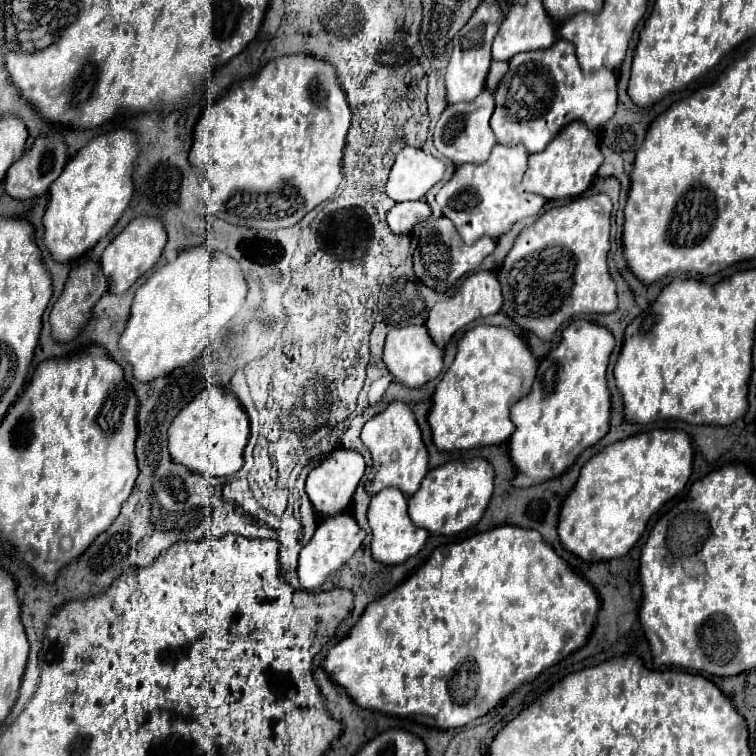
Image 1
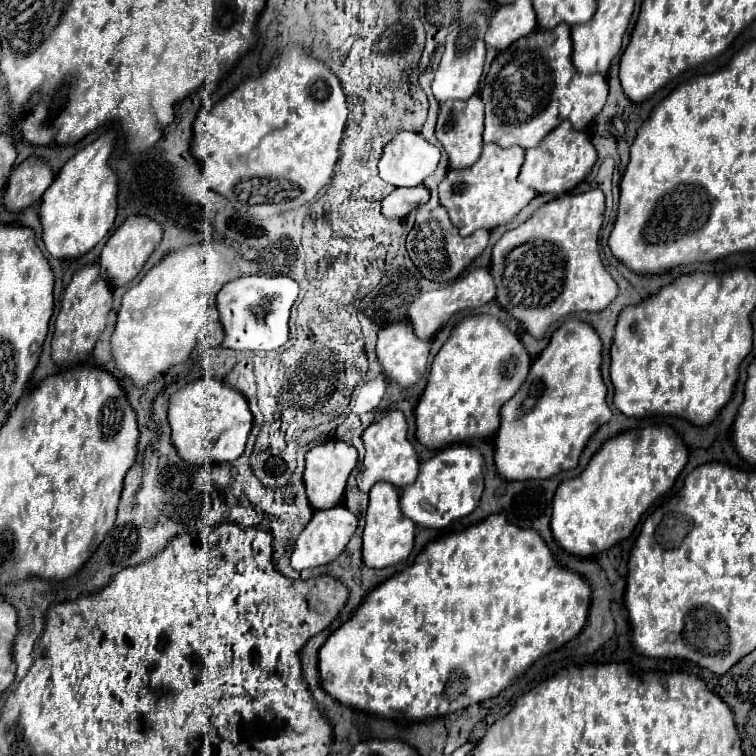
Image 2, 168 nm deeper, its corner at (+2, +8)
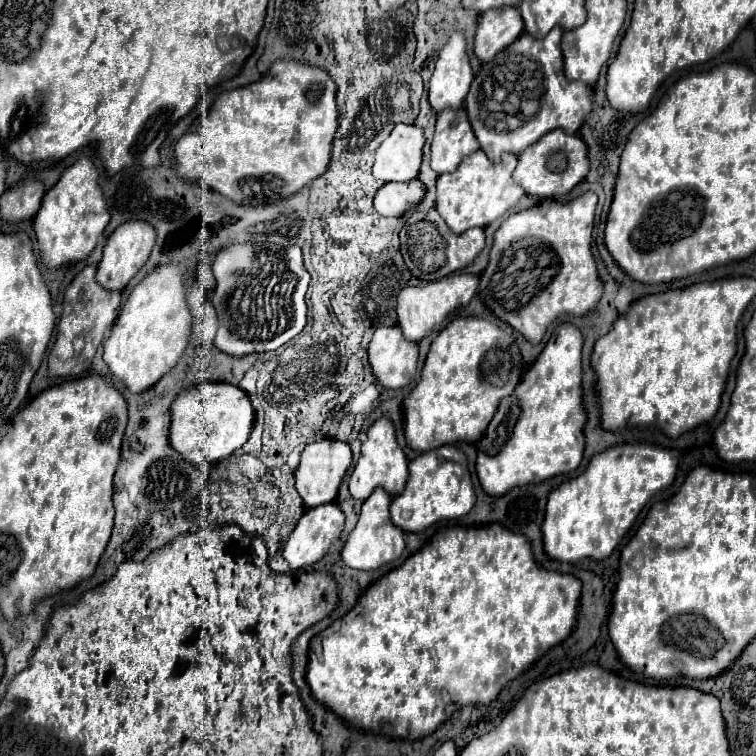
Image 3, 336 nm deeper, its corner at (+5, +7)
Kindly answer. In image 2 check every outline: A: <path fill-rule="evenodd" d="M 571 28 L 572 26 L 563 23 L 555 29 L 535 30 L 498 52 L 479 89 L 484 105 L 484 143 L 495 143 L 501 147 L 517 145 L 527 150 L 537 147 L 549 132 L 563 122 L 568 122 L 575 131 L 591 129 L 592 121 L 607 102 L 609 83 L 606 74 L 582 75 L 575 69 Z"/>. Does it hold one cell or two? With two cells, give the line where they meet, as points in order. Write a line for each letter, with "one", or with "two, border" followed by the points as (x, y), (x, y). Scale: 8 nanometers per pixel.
A: one

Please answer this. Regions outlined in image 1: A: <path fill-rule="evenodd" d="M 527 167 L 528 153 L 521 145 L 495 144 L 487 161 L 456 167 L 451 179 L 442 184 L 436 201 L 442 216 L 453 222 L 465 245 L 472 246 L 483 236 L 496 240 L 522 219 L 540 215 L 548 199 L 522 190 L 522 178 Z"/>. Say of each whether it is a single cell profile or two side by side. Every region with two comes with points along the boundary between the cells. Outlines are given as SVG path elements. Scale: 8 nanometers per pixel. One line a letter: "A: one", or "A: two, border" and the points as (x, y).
A: one

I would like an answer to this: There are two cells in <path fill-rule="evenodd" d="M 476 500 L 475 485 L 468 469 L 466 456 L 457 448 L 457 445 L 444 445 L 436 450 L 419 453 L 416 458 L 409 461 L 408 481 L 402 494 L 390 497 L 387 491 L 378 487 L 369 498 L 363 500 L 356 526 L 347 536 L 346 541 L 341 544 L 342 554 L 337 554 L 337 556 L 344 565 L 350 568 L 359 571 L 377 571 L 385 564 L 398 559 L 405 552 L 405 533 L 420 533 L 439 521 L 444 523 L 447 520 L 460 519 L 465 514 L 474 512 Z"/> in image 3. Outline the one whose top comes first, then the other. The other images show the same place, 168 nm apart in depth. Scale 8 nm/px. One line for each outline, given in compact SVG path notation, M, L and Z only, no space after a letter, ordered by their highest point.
M444 445L436 450L419 453L409 461L408 481L399 496L393 497L389 506L393 525L402 531L420 533L435 523L451 519L460 519L474 512L475 485L468 469L468 462L457 445Z
M378 487L369 498L363 500L356 526L340 546L342 554L337 554L344 565L359 571L377 571L385 564L398 559L405 552L405 531L393 525L390 519L389 506L392 499L393 497L390 497L387 491Z

